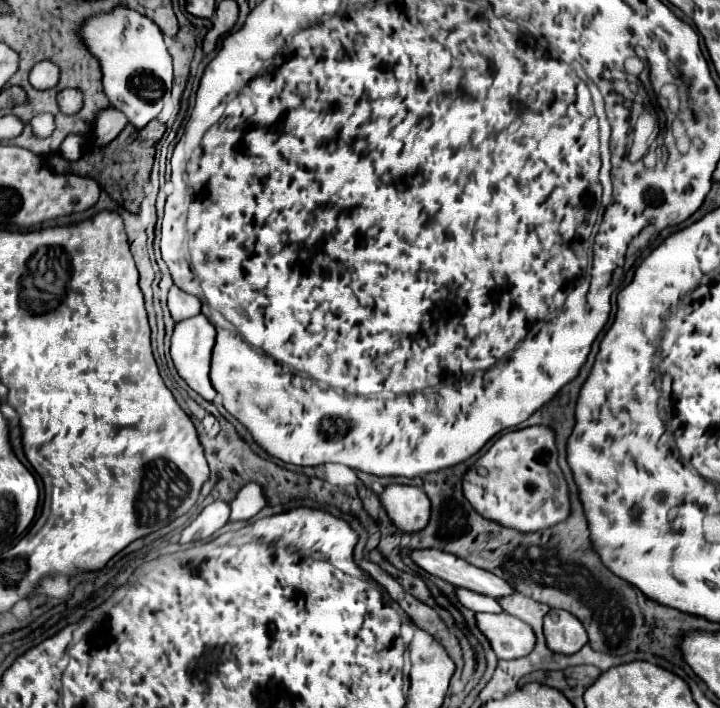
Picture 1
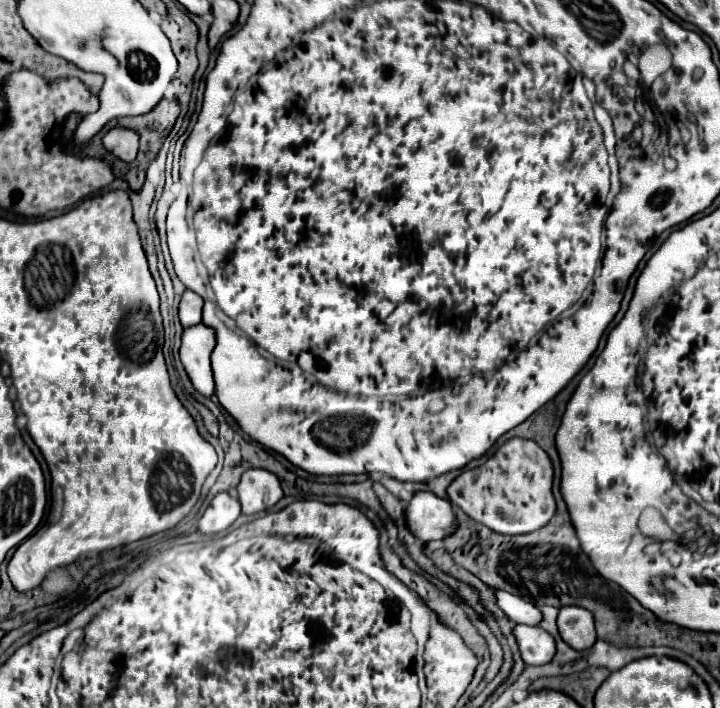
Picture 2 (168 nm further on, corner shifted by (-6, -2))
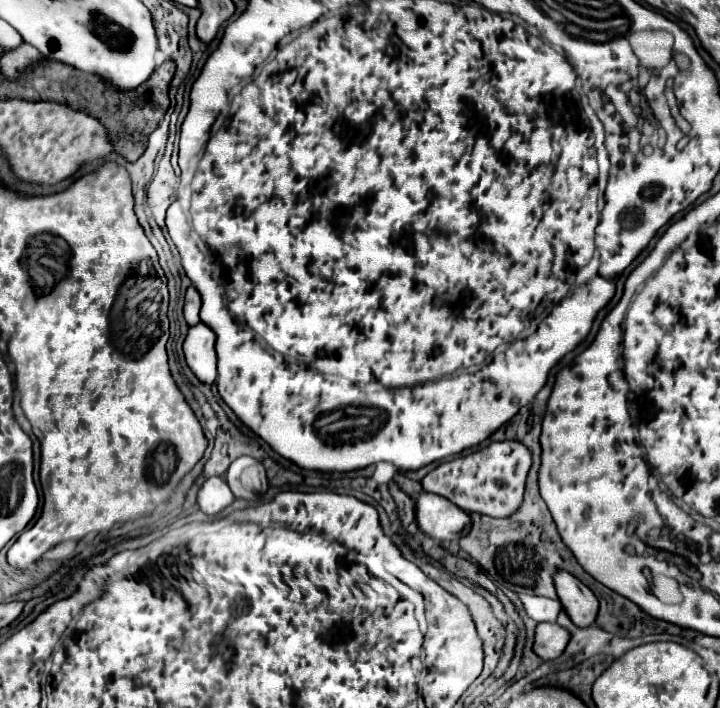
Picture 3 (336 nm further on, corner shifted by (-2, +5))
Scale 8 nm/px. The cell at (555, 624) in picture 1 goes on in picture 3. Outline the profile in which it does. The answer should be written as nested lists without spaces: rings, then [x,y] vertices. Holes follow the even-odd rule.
[[[556,573],[556,591],[562,609],[576,627],[590,627],[598,613],[598,601],[594,593],[570,573]]]

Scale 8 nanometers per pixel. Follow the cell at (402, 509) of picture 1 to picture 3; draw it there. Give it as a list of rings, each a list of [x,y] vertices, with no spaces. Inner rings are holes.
[[[420,493],[416,499],[416,523],[420,531],[438,541],[458,539],[470,525],[470,515],[436,493]]]

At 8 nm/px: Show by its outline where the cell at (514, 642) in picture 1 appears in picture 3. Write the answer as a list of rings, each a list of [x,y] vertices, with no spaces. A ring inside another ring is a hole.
[[[538,623],[534,631],[534,653],[544,661],[556,659],[566,649],[568,637],[568,631],[556,623]]]

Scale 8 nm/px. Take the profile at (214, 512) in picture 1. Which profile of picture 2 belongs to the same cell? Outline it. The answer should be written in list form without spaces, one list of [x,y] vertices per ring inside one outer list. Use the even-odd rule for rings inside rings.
[[[218,492],[206,512],[202,514],[198,528],[204,534],[218,534],[234,524],[234,520],[240,516],[240,502],[232,498],[228,492]]]

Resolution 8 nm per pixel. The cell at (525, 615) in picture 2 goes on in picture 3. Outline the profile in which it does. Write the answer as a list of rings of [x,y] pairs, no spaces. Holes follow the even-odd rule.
[[[518,595],[518,599],[522,601],[524,613],[534,619],[534,621],[556,621],[558,611],[562,609],[562,605],[554,599],[546,599],[546,597],[534,597],[534,595]]]

